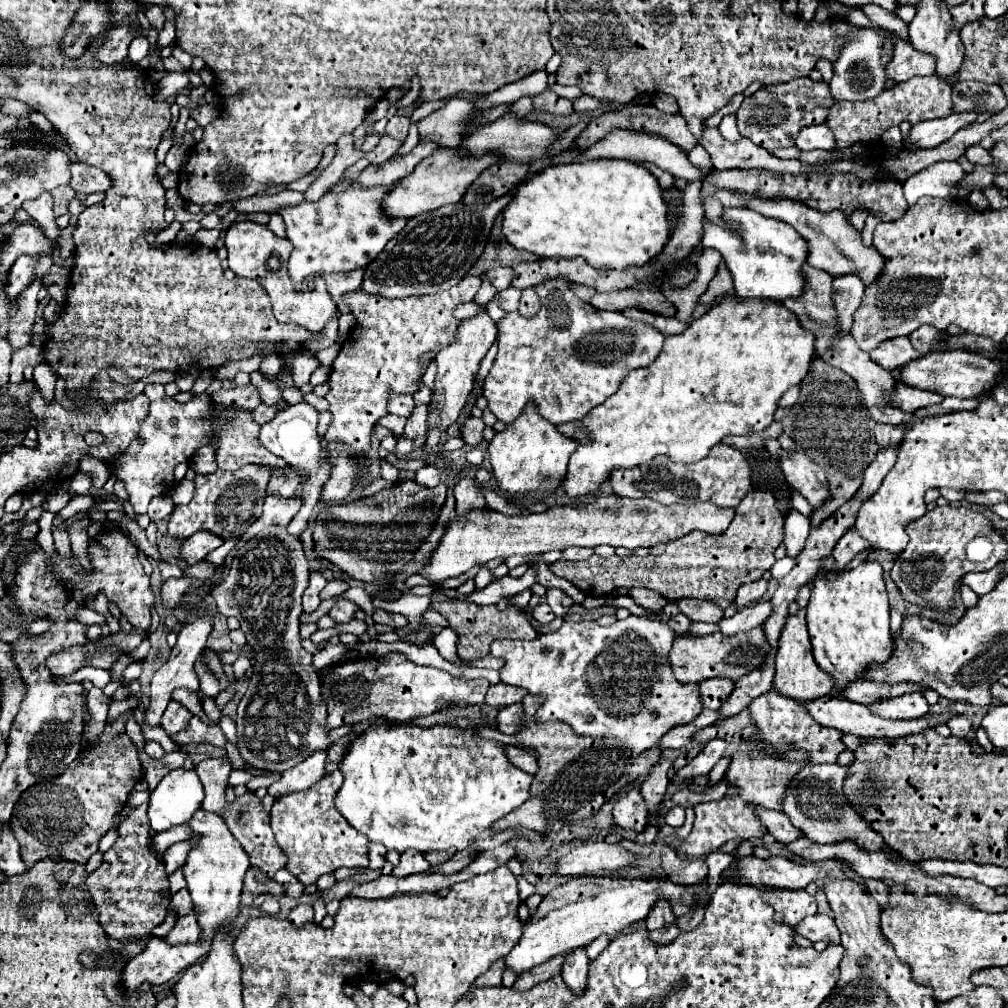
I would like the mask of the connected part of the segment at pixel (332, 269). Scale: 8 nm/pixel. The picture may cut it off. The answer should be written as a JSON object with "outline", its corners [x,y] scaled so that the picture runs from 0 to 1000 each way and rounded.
{"outline":[[[387,186],[345,188],[345,191],[339,191],[337,195],[321,193],[313,201],[302,199],[292,207],[278,209],[286,229],[284,235],[292,243],[286,269],[290,279],[294,279],[294,285],[298,285],[302,275],[312,271],[339,271],[353,265],[361,267],[365,259],[369,259],[369,255],[373,255],[381,243],[401,227],[403,219],[385,219],[377,209],[379,193],[385,188]]]}

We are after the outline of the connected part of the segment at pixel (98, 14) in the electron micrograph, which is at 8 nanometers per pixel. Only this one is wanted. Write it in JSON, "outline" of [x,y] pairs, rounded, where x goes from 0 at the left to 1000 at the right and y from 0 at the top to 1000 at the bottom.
{"outline":[[[83,3],[75,13],[73,25],[67,29],[67,35],[63,37],[63,55],[71,59],[79,57],[85,51],[87,41],[99,35],[107,21],[109,17],[105,7],[95,3]]]}

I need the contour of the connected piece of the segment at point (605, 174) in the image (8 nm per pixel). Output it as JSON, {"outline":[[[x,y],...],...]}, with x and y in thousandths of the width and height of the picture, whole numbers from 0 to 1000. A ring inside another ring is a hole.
{"outline":[[[587,158],[587,160],[579,160],[579,162],[565,162],[565,164],[548,164],[542,166],[540,170],[516,180],[510,186],[512,191],[508,191],[506,201],[502,203],[502,207],[498,209],[498,231],[502,235],[502,239],[506,243],[510,243],[512,247],[522,247],[534,255],[577,255],[581,257],[587,265],[605,265],[605,267],[621,267],[625,263],[637,263],[641,259],[645,259],[649,253],[653,253],[657,249],[657,245],[663,239],[663,231],[665,231],[665,223],[663,223],[663,207],[661,201],[657,197],[657,189],[655,184],[651,180],[651,176],[647,176],[647,172],[627,160],[615,160],[615,158]]]}

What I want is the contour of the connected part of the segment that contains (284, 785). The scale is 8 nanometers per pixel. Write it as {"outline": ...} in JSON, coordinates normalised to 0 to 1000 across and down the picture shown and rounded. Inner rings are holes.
{"outline":[[[312,747],[306,751],[306,755],[300,755],[298,759],[286,763],[280,767],[280,773],[268,779],[268,789],[270,791],[280,791],[286,787],[294,785],[304,785],[312,781],[315,775],[321,773],[323,769],[323,747]]]}

